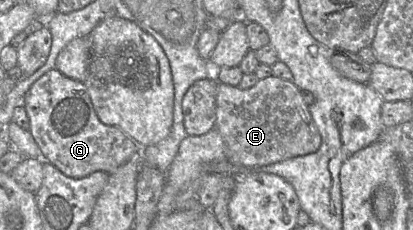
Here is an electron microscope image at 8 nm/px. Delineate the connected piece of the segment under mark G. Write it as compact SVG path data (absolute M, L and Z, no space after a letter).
M57 69L48 71L30 87L24 107L30 122L29 131L42 152L43 162L51 163L68 177L79 179L97 171L112 173L141 152L142 148L125 132L99 120L84 82L68 78Z

